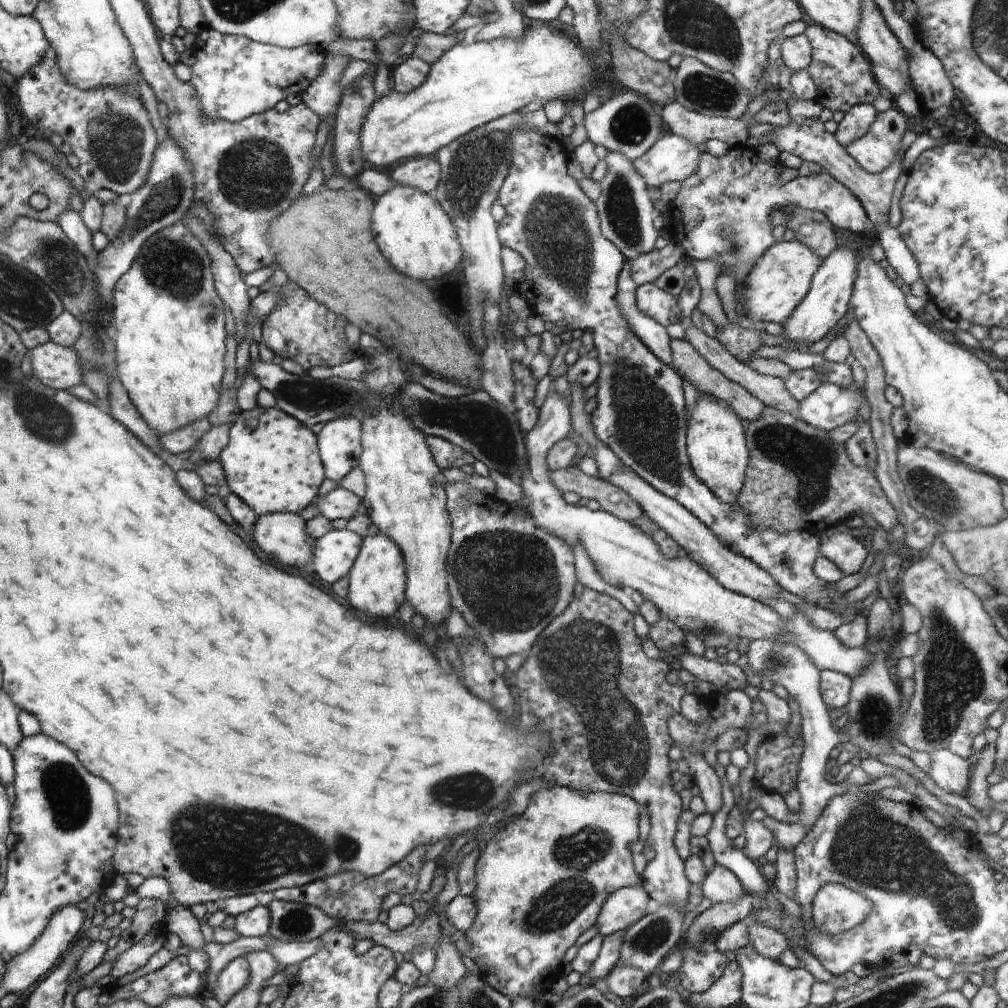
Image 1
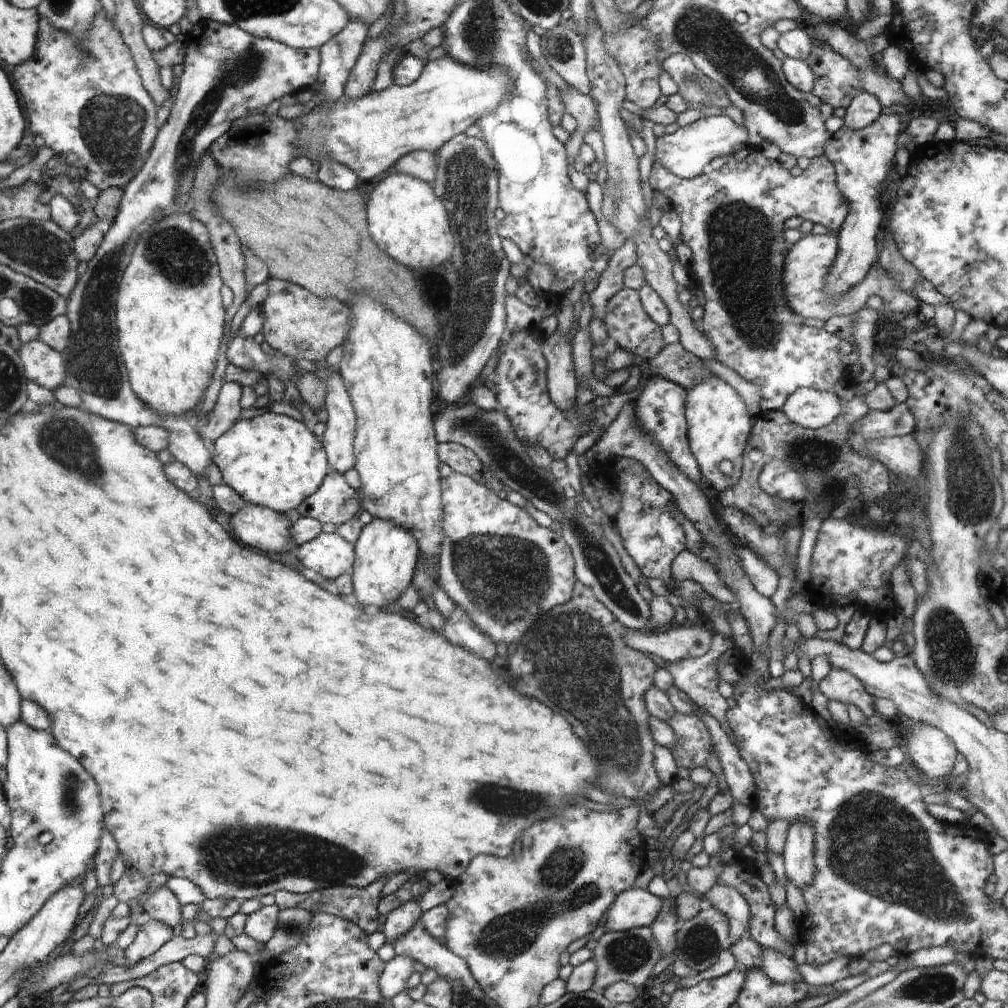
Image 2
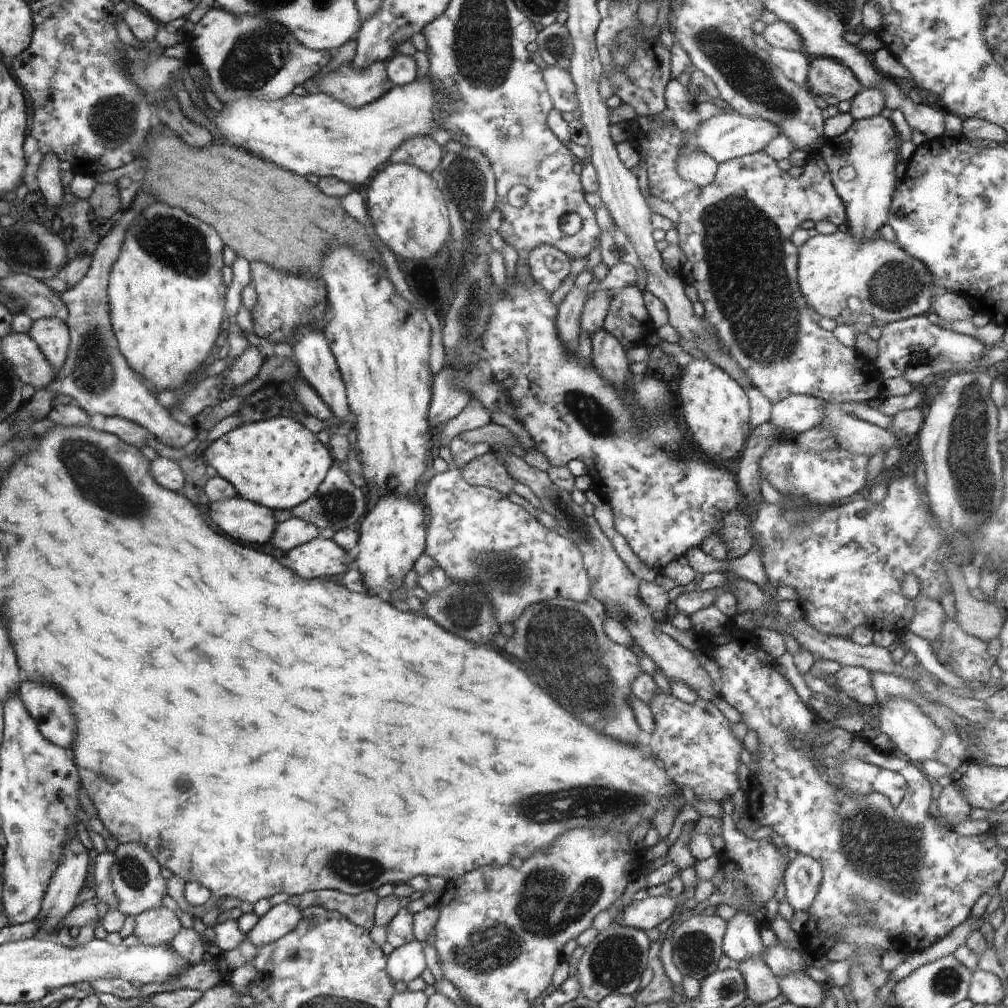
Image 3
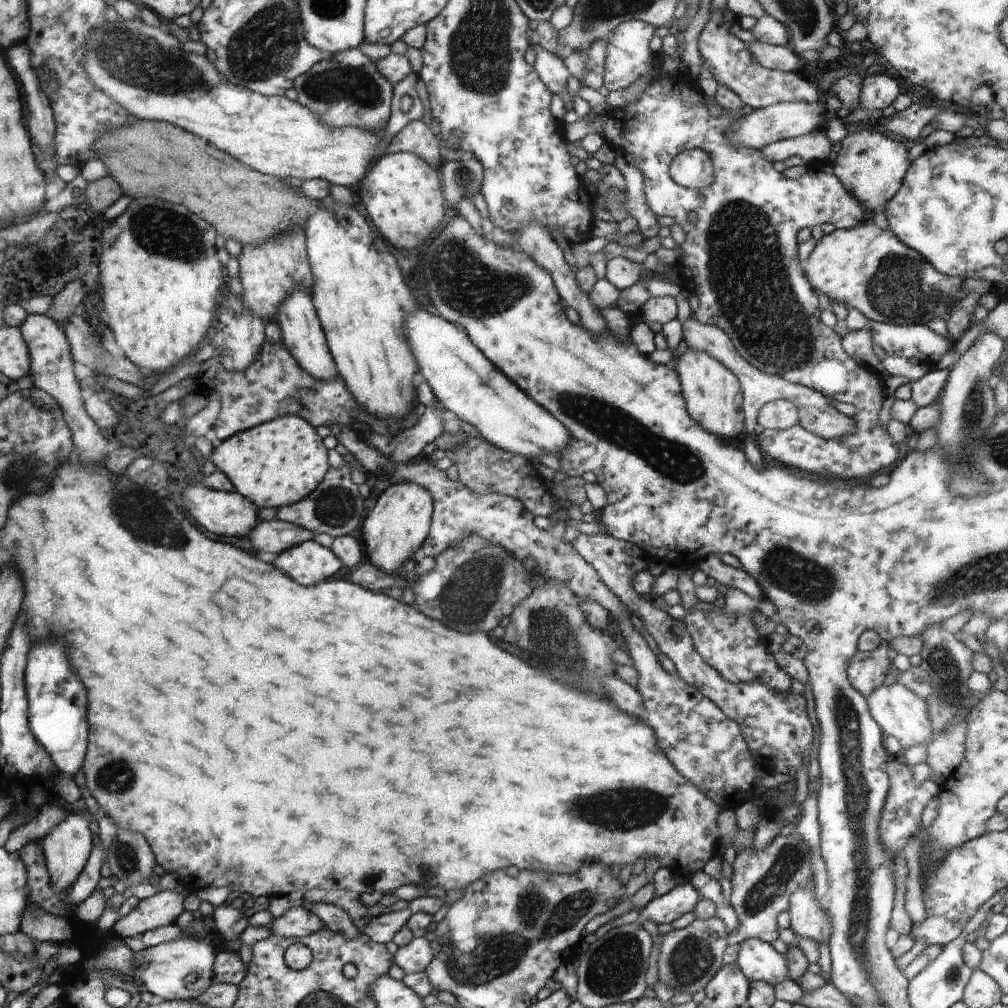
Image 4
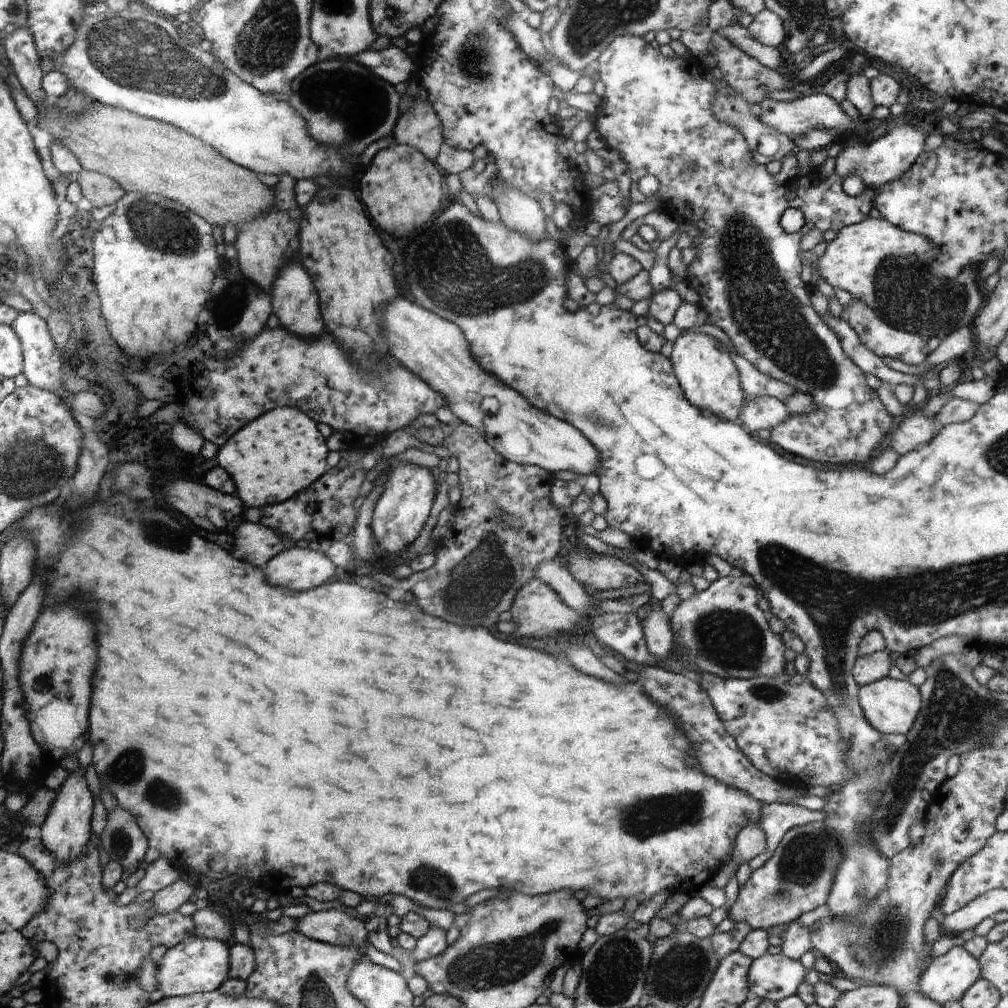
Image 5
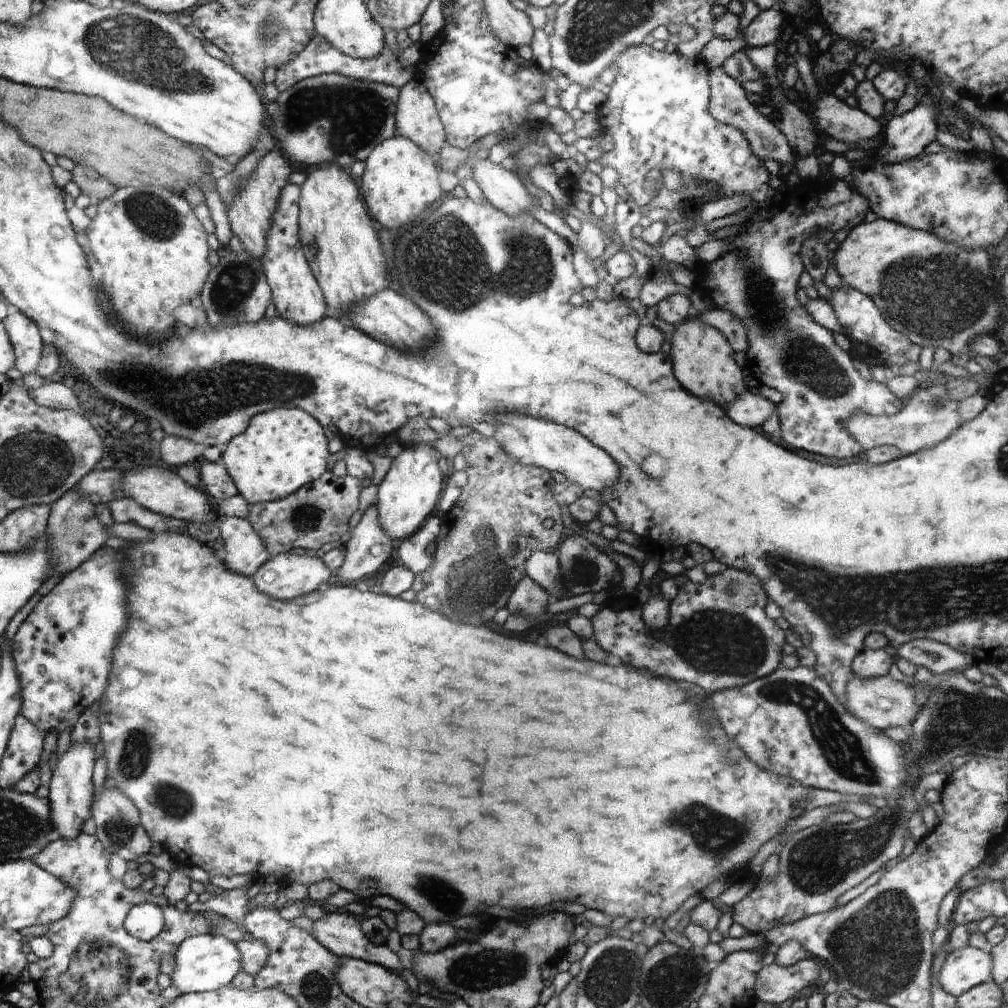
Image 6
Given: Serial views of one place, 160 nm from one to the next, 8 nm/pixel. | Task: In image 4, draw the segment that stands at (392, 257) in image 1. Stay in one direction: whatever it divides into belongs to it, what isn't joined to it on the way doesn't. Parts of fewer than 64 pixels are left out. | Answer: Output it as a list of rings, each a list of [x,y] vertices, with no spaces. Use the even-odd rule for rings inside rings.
[[[410,152],[385,153],[377,158],[362,180],[360,198],[372,224],[391,247],[412,250],[420,246],[444,218],[446,198],[438,169]]]

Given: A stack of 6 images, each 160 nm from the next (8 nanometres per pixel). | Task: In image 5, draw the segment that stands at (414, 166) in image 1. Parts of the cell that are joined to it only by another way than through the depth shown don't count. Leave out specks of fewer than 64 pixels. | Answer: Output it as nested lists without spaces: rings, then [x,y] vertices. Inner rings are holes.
[[[427,102],[414,103],[403,111],[391,138],[393,143],[418,150],[430,161],[435,161],[444,143],[440,120]]]

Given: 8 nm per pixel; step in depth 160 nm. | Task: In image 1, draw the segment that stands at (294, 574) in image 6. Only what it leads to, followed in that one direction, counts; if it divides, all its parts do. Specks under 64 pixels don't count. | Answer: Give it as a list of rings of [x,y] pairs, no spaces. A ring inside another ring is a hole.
[[[330,529],[313,544],[313,559],[310,570],[318,576],[334,584],[337,580],[349,574],[363,539],[348,529]]]

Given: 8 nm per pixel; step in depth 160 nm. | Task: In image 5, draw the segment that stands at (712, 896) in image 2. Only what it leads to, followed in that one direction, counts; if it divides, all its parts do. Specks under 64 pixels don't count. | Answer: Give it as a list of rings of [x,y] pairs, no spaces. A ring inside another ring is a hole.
[[[766,952],[752,960],[748,972],[749,992],[774,1003],[796,995],[800,982],[808,970],[799,960],[790,960],[784,954]]]

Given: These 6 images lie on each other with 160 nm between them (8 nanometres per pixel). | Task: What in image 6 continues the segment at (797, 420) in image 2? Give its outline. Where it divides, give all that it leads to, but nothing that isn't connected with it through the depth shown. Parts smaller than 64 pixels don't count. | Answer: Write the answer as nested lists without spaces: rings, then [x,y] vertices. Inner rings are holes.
[[[747,390],[740,398],[729,404],[726,414],[740,426],[760,430],[775,410],[775,402],[766,399],[758,391]]]

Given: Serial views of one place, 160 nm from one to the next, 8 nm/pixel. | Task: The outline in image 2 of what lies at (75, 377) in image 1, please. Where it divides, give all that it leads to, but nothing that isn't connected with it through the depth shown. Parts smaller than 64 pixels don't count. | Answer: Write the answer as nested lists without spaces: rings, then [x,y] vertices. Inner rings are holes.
[[[39,340],[21,344],[18,350],[28,380],[52,391],[65,384],[68,369],[61,352]]]

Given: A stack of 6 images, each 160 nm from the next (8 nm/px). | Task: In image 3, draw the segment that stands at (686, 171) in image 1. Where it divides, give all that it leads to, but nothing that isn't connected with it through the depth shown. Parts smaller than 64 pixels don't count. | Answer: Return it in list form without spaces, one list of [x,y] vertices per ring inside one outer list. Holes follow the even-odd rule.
[[[734,111],[712,116],[710,120],[702,121],[696,132],[687,132],[684,146],[679,148],[678,158],[690,152],[704,152],[712,156],[716,163],[720,165],[725,161],[755,154],[763,151],[770,140],[780,135],[780,128],[774,122],[768,122],[762,118],[749,118],[741,116]]]

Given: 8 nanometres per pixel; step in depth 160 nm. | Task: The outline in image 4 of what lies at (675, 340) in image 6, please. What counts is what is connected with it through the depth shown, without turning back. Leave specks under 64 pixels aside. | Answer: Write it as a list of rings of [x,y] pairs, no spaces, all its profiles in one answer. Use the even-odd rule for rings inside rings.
[[[688,350],[676,360],[676,373],[682,388],[686,410],[702,428],[718,438],[732,440],[742,437],[744,431],[743,396],[738,378],[706,352]]]

